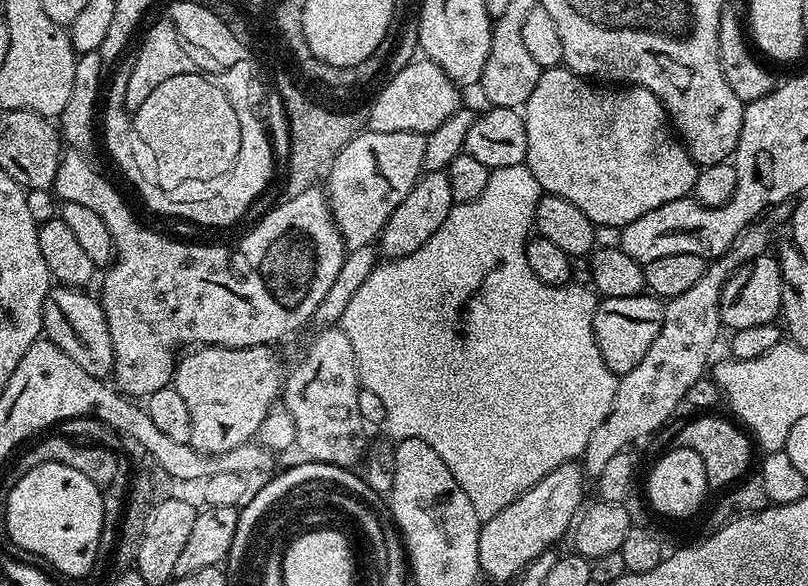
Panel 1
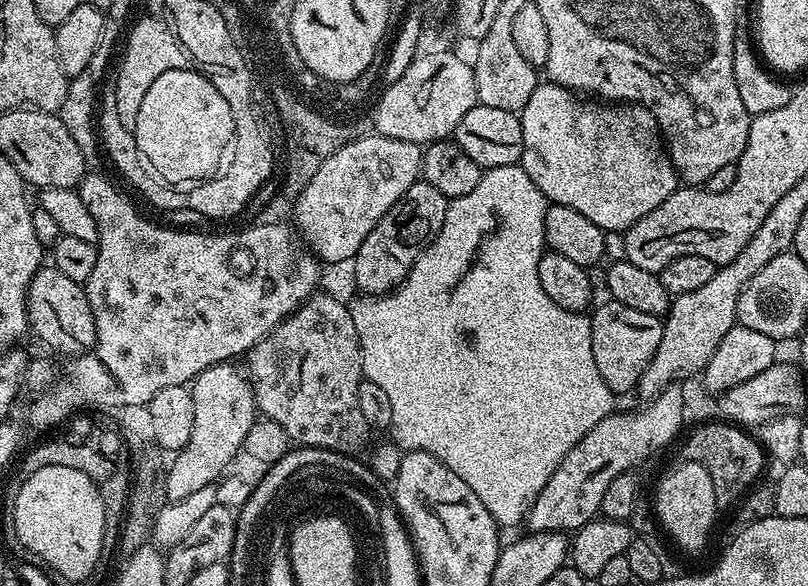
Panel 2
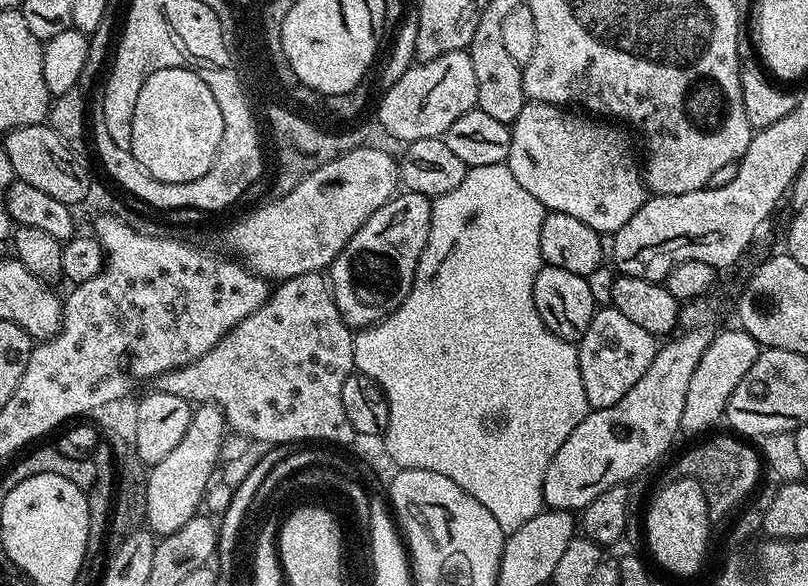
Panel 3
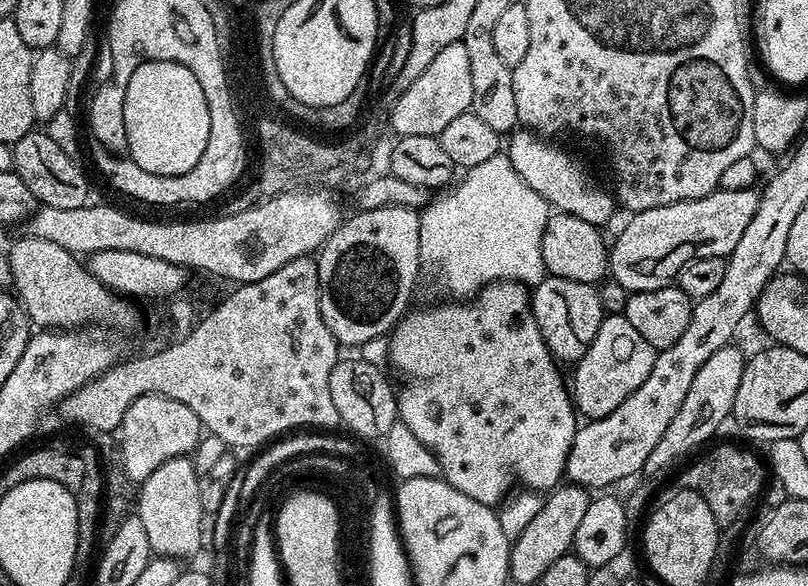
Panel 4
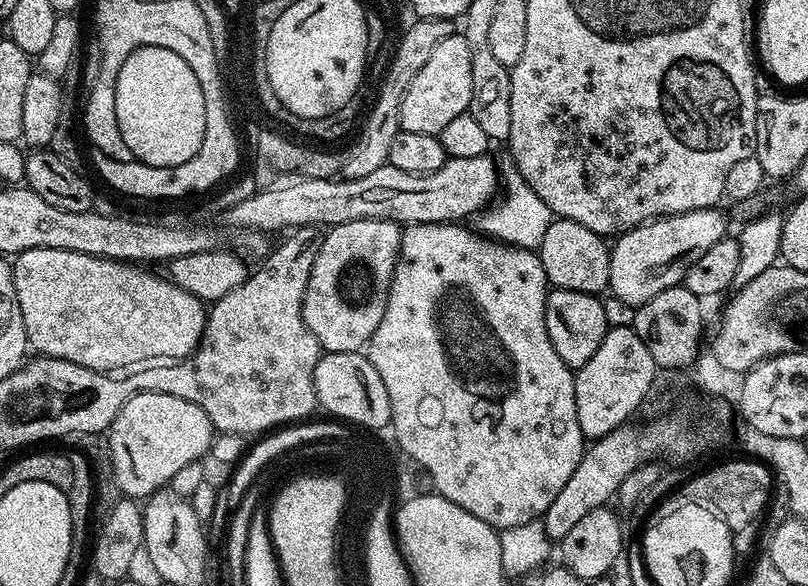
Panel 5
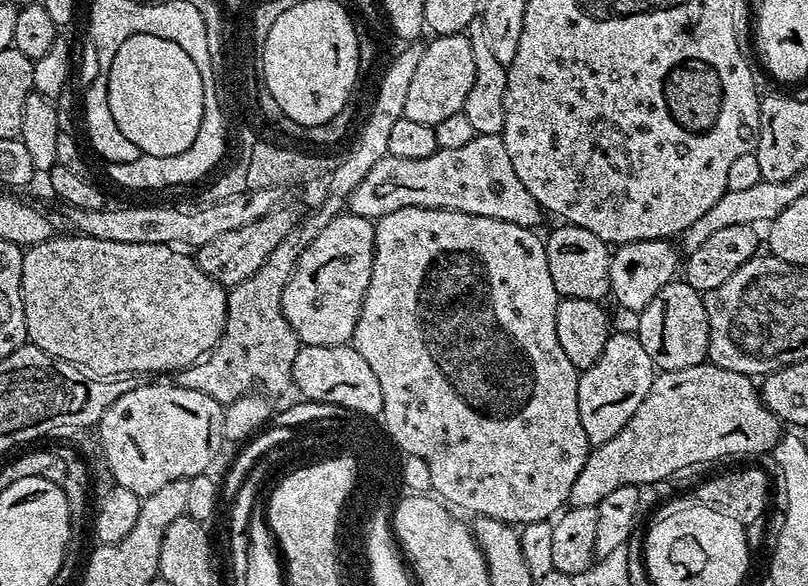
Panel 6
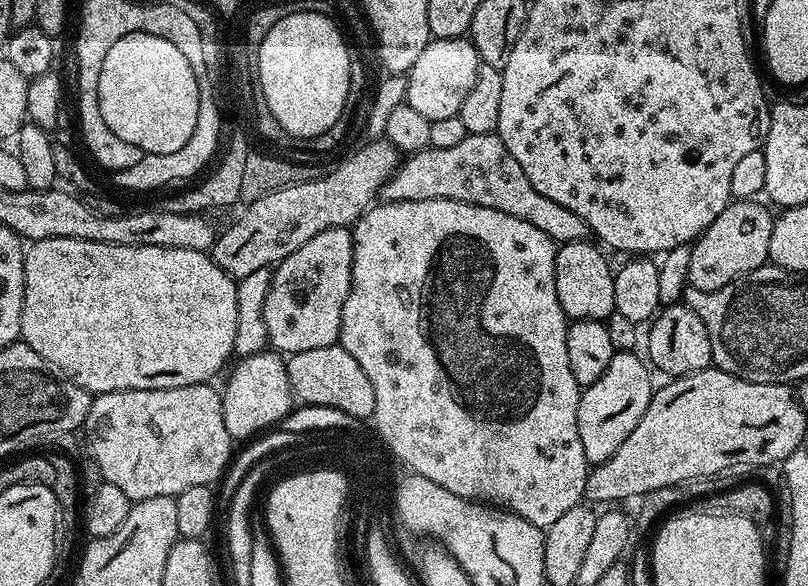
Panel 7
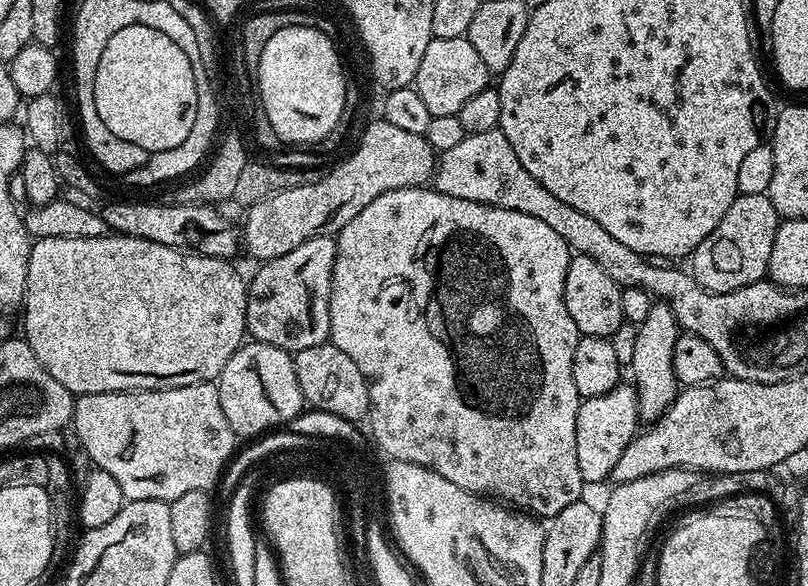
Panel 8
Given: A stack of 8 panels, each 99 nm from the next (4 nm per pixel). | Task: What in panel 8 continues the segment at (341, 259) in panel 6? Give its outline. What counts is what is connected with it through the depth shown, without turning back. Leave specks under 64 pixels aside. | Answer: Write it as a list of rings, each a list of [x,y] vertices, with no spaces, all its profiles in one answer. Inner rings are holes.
[[[315,236],[282,258],[265,260],[247,281],[246,332],[255,343],[278,346],[293,354],[310,350],[330,337],[330,290],[336,257],[332,236]]]

